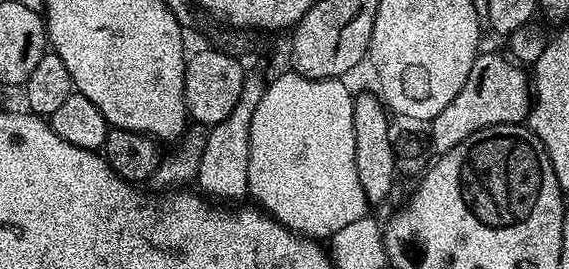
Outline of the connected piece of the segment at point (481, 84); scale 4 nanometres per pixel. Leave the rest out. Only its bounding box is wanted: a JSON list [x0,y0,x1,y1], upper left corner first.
[429,52,532,155]

